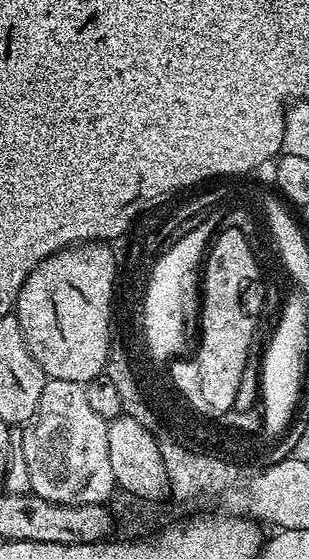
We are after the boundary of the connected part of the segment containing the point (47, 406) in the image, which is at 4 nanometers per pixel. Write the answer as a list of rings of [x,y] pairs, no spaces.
[[[48,378],[45,388],[41,388],[41,400],[31,421],[22,427],[25,465],[29,467],[31,493],[46,502],[60,502],[62,506],[84,506],[94,502],[103,504],[111,493],[116,493],[113,468],[109,465],[108,419],[97,416],[85,400],[83,383],[73,380]]]

